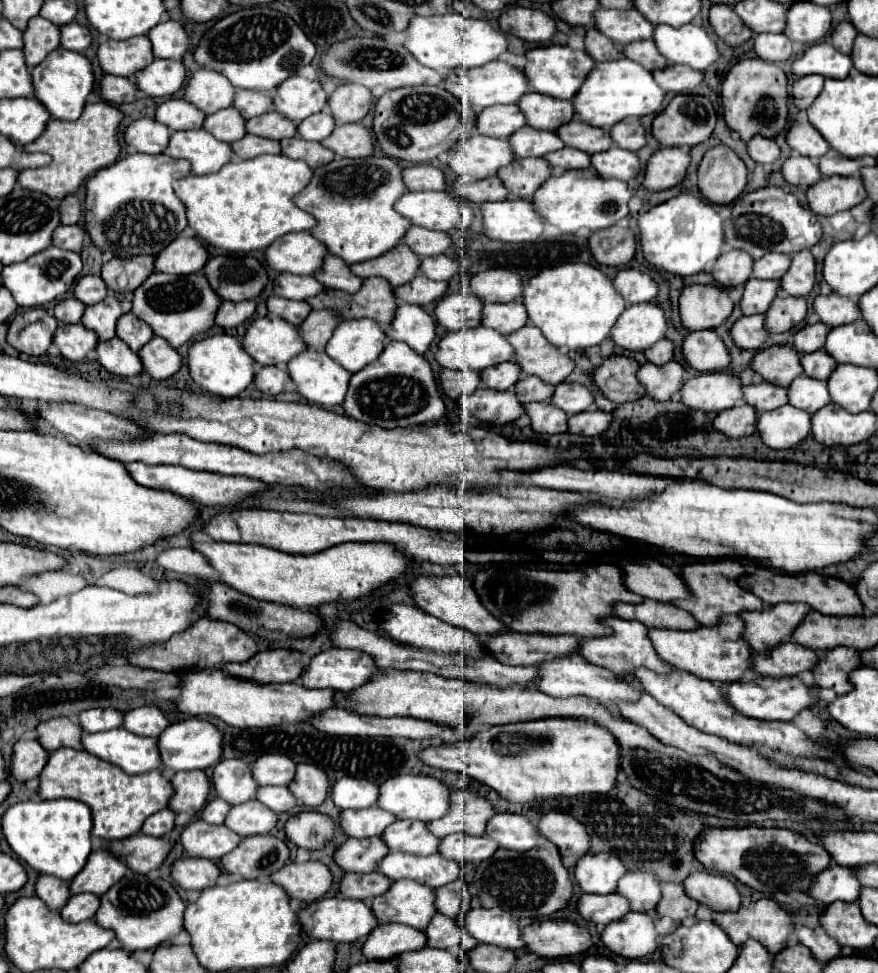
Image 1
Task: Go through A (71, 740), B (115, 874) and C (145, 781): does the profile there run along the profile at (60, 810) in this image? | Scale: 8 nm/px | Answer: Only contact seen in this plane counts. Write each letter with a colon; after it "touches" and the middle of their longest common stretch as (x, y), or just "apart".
A: apart
B: touches (83, 865)
C: touches (81, 802)

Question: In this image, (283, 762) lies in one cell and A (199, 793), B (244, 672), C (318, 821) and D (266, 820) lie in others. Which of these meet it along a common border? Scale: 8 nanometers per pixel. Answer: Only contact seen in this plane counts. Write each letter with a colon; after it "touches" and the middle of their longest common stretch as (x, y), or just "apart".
A: apart
B: apart
C: apart
D: apart

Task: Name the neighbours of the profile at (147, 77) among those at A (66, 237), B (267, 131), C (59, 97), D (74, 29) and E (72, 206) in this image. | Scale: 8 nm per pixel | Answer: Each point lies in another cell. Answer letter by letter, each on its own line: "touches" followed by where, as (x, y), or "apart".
A: apart
B: apart
C: apart
D: apart
E: apart

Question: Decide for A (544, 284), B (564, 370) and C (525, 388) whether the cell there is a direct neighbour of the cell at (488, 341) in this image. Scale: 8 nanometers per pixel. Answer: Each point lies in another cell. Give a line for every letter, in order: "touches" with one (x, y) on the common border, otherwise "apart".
A: apart
B: touches (513, 347)
C: apart

